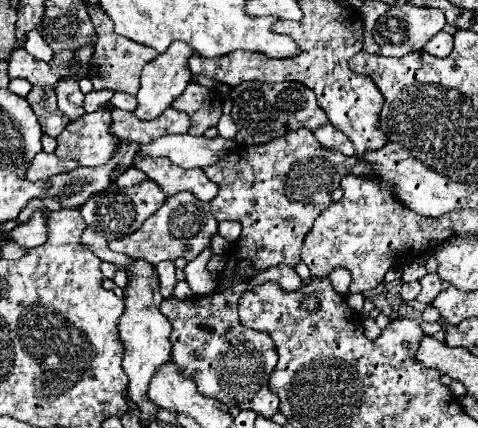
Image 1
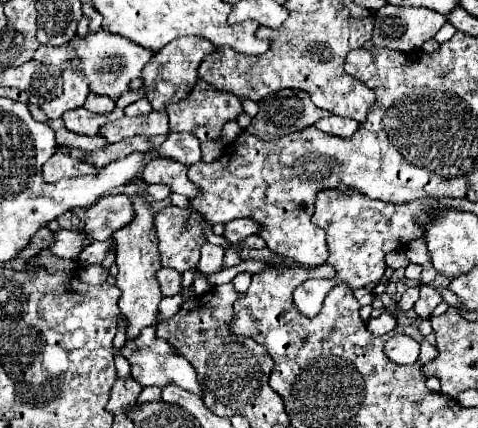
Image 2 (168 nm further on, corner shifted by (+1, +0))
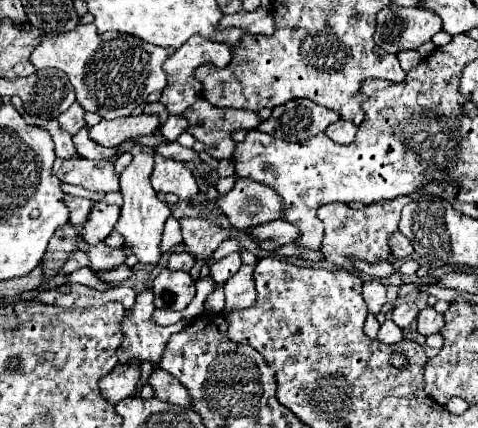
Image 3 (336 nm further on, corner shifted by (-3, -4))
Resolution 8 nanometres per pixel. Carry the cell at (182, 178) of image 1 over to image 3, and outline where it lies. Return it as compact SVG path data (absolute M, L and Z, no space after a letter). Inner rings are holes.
M155 155L155 169L151 175L151 185L157 193L173 193L179 199L189 199L199 193L193 173L179 161L163 159Z

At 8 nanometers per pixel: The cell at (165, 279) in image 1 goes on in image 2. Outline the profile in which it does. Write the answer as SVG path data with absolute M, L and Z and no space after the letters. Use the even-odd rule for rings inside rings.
M159 269L159 287L161 287L161 295L169 297L179 293L181 289L181 273L177 273L175 269Z

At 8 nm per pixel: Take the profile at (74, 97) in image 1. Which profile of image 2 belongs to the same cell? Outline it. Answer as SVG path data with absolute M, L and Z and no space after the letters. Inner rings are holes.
M79 107L79 109L67 111L63 115L63 121L65 121L65 127L69 131L73 131L73 133L79 133L79 135L97 135L99 127L107 121L107 117L91 113L85 107Z

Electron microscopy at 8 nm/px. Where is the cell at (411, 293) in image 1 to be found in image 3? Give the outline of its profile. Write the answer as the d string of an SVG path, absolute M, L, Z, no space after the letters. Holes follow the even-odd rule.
M409 301L409 303L397 305L397 307L393 309L393 313L391 313L391 315L393 315L391 319L393 319L401 329L405 329L405 327L417 317L417 313L419 313L419 311L417 311L417 305L415 305L413 301Z

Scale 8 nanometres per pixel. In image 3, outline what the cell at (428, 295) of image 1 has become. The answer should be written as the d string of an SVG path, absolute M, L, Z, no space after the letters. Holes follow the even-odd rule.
M425 307L423 311L419 311L419 317L417 317L417 329L419 329L421 335L439 333L443 325L445 325L443 315L437 313L433 307Z

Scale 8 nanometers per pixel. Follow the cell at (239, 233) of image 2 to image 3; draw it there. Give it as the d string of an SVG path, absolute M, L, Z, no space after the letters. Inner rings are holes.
M279 219L279 221L271 221L271 225L263 225L263 227L257 225L255 229L251 229L251 237L257 241L271 239L279 245L289 245L299 237L299 229L295 225Z

